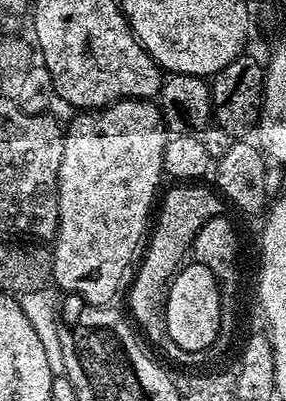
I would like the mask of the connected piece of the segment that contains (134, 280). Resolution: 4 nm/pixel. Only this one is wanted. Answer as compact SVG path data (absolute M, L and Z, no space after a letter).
M180 182L172 186L176 188L170 189L168 193L166 193L167 191L163 193L158 204L158 211L154 216L154 223L150 228L150 235L146 240L146 247L142 252L142 259L139 261L138 267L131 277L130 287L127 289L127 292L129 291L128 304L132 307L131 319L137 325L140 323L144 327L143 335L145 337L148 335L156 344L165 344L166 346L172 344L170 334L166 331L166 302L172 278L180 271L186 257L191 253L192 243L198 230L202 230L202 226L206 226L206 222L210 222L210 218L221 215L222 212L221 197L211 187L208 189L203 188L204 186L200 182Z

